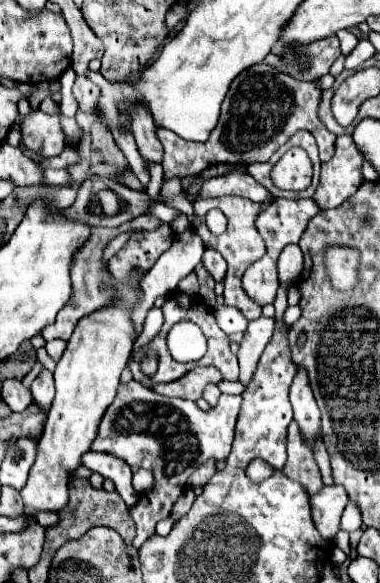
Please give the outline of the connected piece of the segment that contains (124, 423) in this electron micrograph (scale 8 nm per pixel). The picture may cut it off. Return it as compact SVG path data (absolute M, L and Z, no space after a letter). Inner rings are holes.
M134 380L130 384L120 384L116 400L100 422L92 450L110 452L130 466L154 472L154 488L142 494L140 502L132 508L132 518L136 522L136 538L132 544L136 548L140 548L154 534L154 528L160 520L170 516L172 504L186 488L188 476L200 464L204 464L208 458L226 460L234 440L240 402L242 396L222 394L218 406L204 412L190 400L160 396Z

